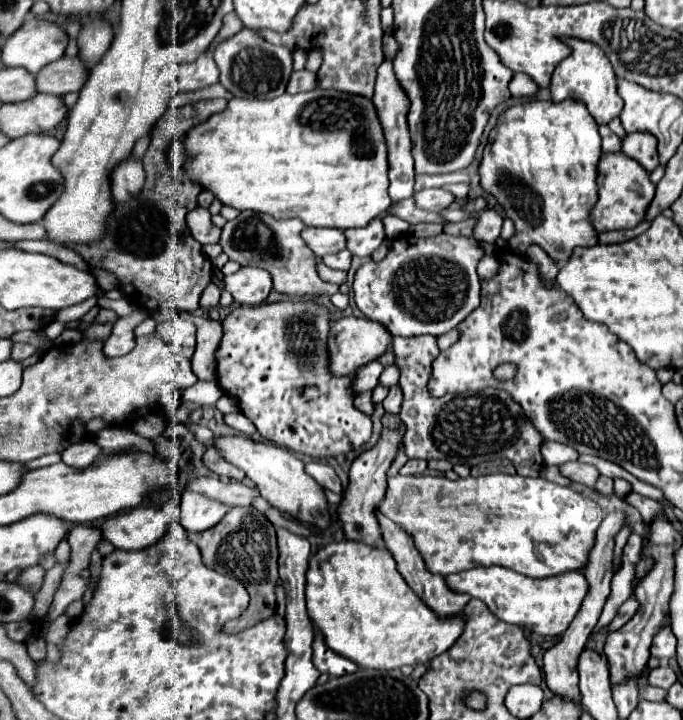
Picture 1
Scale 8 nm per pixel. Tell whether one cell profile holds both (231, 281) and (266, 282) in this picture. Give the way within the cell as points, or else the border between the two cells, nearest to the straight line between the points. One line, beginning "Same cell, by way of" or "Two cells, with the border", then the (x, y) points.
Same cell, by way of (241, 274)

